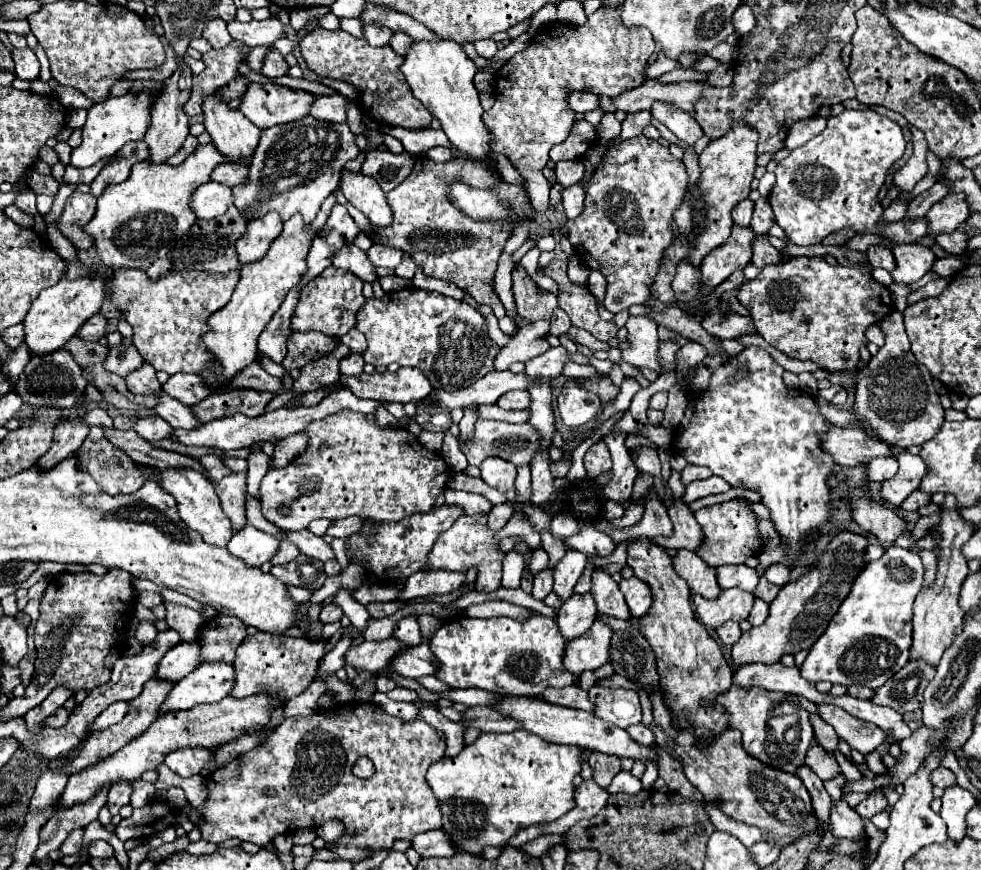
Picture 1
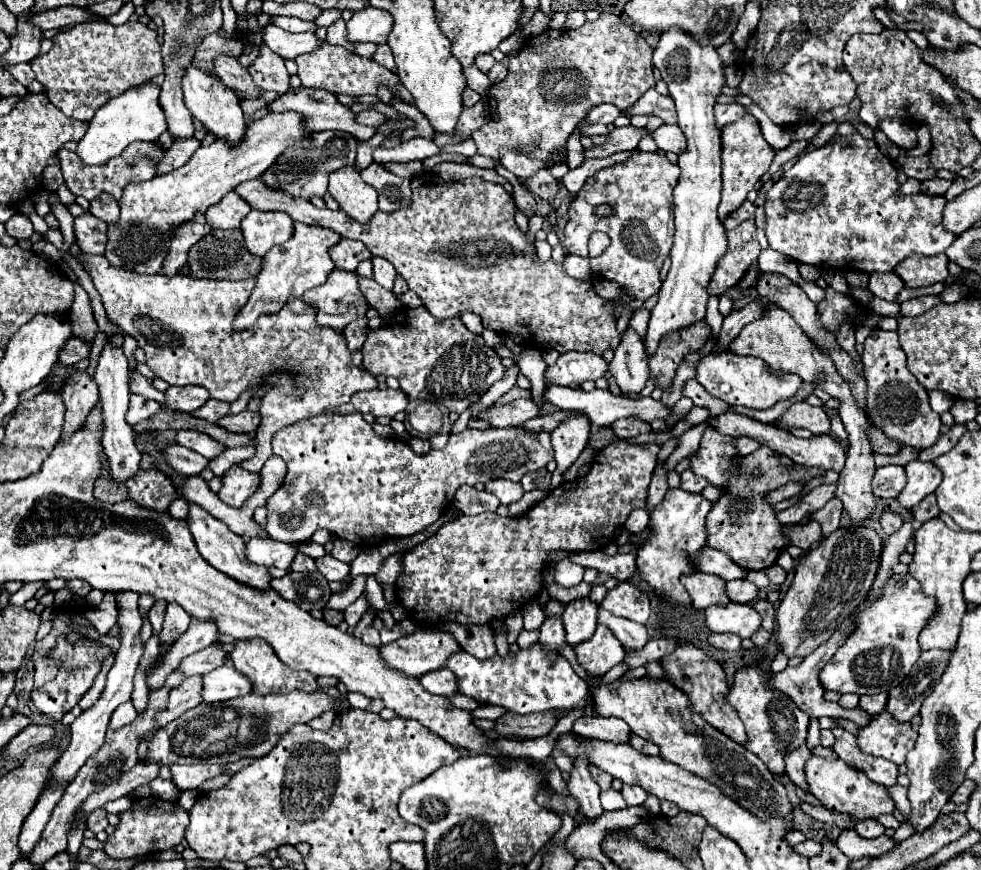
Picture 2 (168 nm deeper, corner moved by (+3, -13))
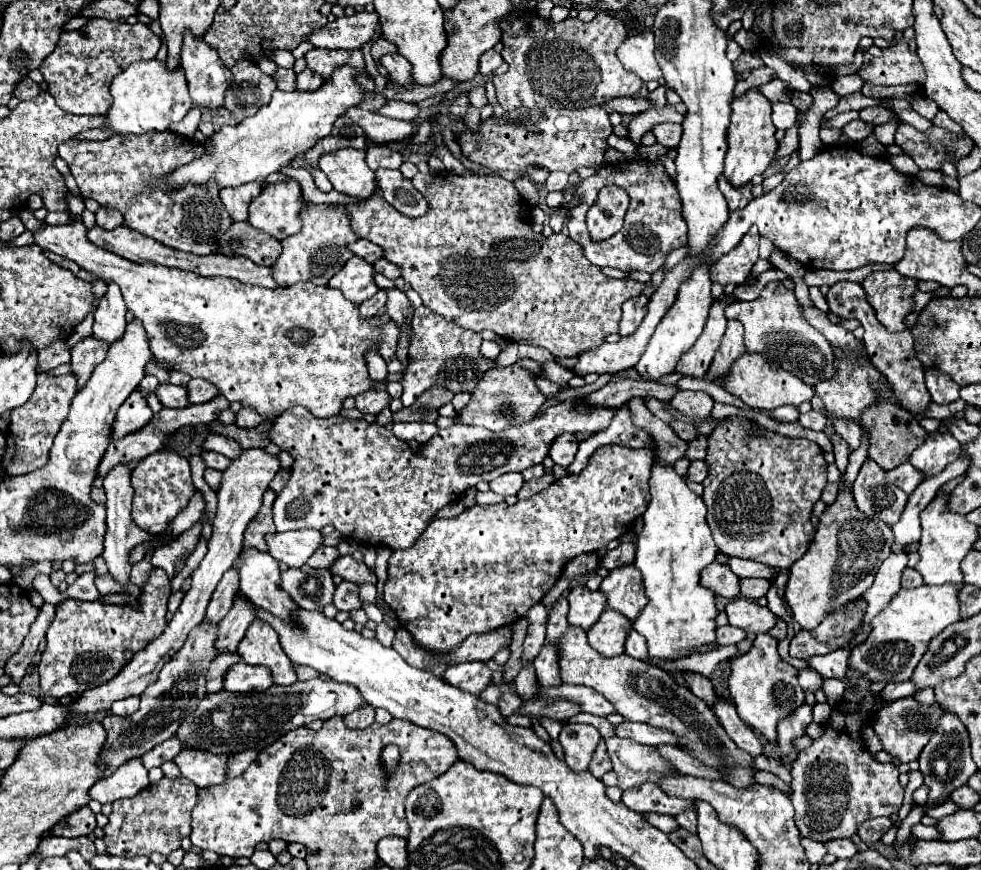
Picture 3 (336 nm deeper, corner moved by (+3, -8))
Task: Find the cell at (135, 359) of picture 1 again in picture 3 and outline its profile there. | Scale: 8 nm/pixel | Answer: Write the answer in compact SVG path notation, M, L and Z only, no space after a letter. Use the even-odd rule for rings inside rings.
M163 383L155 389L155 395L163 403L163 407L187 407L189 405L187 395L185 395L185 387Z

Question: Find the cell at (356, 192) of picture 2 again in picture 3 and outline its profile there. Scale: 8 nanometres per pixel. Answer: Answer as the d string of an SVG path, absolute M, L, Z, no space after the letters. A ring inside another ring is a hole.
M343 149L319 159L321 171L333 183L333 189L355 199L369 199L377 191L375 173L369 171L365 151Z

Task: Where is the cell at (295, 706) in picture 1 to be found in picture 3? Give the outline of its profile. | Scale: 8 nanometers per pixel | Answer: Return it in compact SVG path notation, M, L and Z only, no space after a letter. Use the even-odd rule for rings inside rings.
M183 749L173 761L181 773L197 787L211 787L225 781L225 761L229 755L213 755L207 751Z

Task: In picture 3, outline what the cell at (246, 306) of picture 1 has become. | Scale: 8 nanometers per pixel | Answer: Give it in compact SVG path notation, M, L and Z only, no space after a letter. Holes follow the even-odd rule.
M311 205L299 213L303 223L301 231L283 239L283 251L271 267L277 285L295 285L299 281L313 281L315 285L327 285L327 281L353 257L347 249L357 237L349 227L349 217L343 209L333 205Z

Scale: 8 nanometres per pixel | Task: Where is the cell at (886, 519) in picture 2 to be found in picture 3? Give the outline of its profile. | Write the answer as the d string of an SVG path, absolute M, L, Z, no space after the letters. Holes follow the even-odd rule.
M873 459L863 463L853 483L853 497L867 517L881 519L887 525L897 523L907 503L907 495L899 487L885 483L885 471Z

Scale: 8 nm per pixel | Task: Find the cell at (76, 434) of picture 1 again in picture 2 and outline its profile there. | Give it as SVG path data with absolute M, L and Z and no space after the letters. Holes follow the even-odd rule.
M83 370L77 372L77 376L69 376L69 384L61 388L61 396L67 406L63 436L71 436L73 432L77 432L77 428L81 428L81 424L85 424L89 410L99 400L97 384L93 376L89 376L87 370Z

